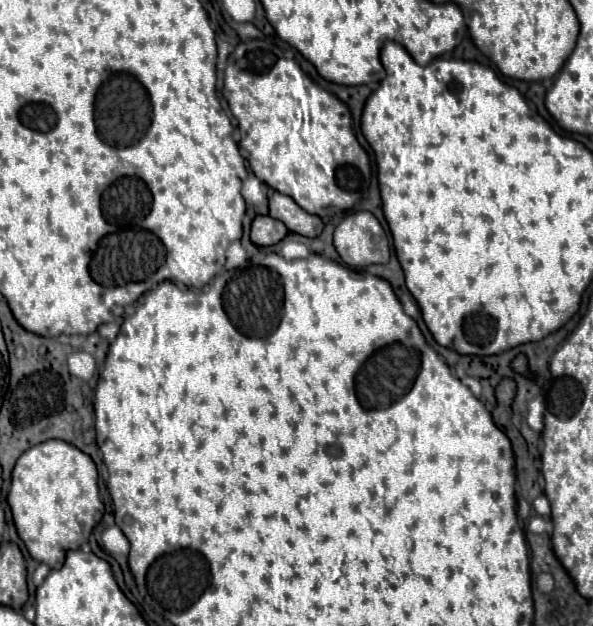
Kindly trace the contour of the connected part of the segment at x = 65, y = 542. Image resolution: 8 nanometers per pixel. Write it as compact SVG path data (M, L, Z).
M47 440L21 454L11 474L7 502L31 558L49 564L51 568L61 568L65 554L87 542L91 530L105 512L99 498L95 462L89 454L65 440Z

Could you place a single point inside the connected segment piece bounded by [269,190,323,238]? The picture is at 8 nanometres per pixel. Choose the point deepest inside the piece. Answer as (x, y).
(281, 207)

